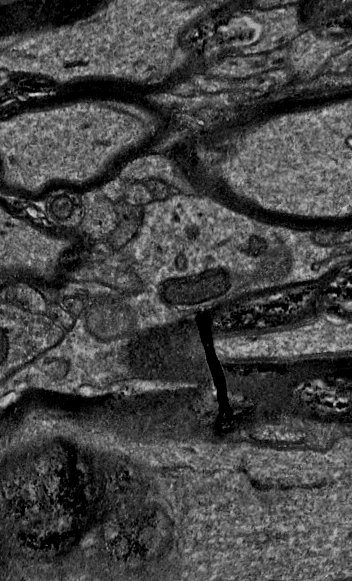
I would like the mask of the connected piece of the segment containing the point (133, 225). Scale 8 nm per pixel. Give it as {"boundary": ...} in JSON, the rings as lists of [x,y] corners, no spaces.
{"boundary":[[[123,199],[115,203],[118,225],[106,241],[115,250],[120,250],[137,233],[142,222],[143,206],[131,205]]]}

